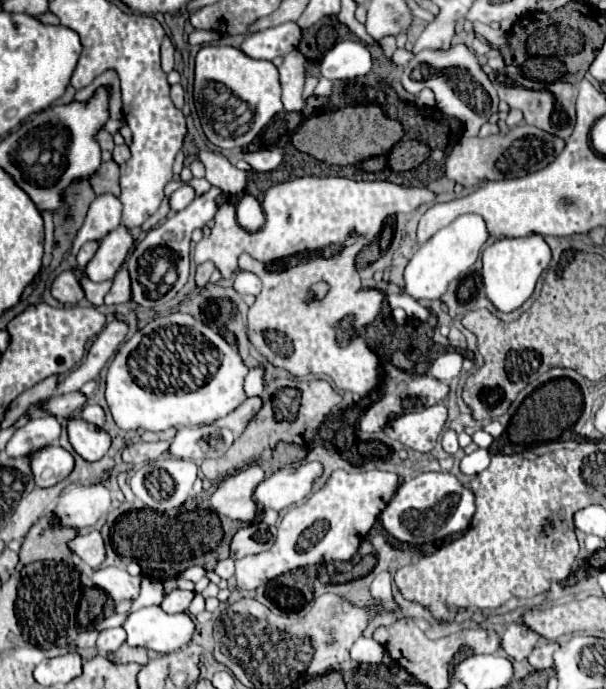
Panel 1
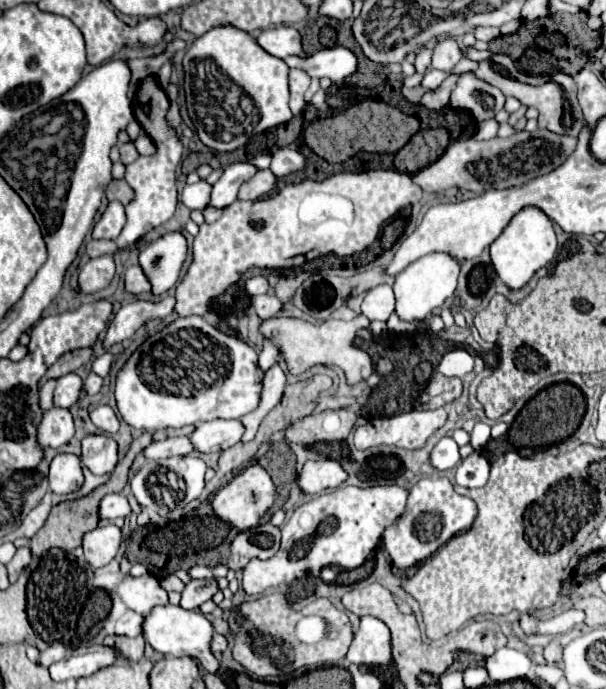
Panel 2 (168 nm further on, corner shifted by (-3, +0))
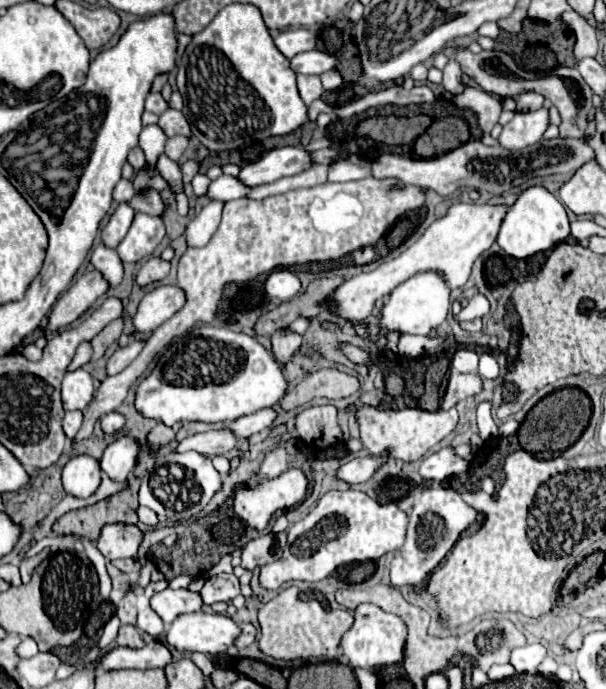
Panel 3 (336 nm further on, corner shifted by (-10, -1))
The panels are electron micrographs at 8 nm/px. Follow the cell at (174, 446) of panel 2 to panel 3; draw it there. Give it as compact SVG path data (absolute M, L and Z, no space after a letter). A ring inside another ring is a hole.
M213 430L213 432L187 436L179 442L176 451L179 453L195 451L203 456L213 458L219 454L229 454L235 446L237 446L237 440L235 440L235 436L231 436L231 432Z

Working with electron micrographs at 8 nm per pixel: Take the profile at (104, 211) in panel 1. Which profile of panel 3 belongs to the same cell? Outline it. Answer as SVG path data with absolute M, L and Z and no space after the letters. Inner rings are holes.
M119 204L117 210L111 214L107 226L101 232L103 244L109 248L117 248L119 242L125 238L131 222L133 222L133 208L129 204Z

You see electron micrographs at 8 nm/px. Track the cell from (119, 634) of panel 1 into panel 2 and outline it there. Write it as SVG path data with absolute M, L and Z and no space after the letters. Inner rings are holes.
M126 611L114 625L114 633L116 635L128 635L128 637L138 637L142 635L142 623L144 623L144 617L140 613L134 613L134 611Z

